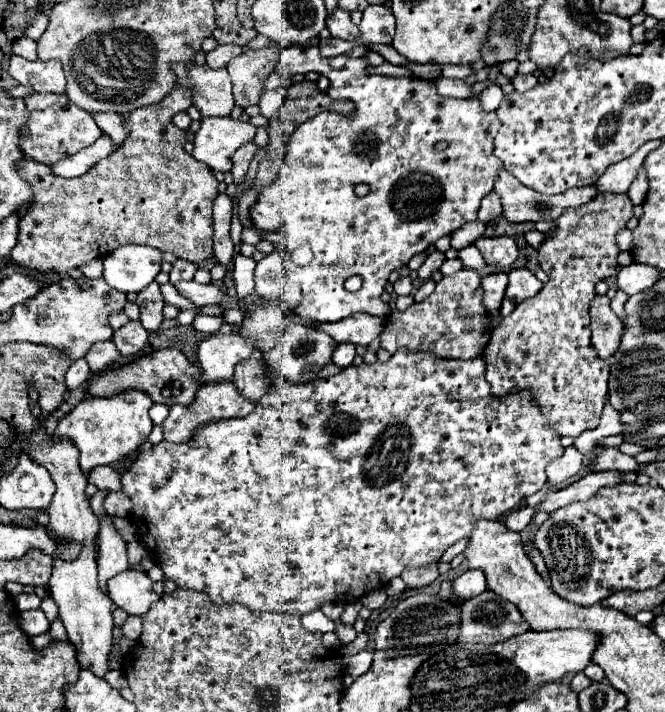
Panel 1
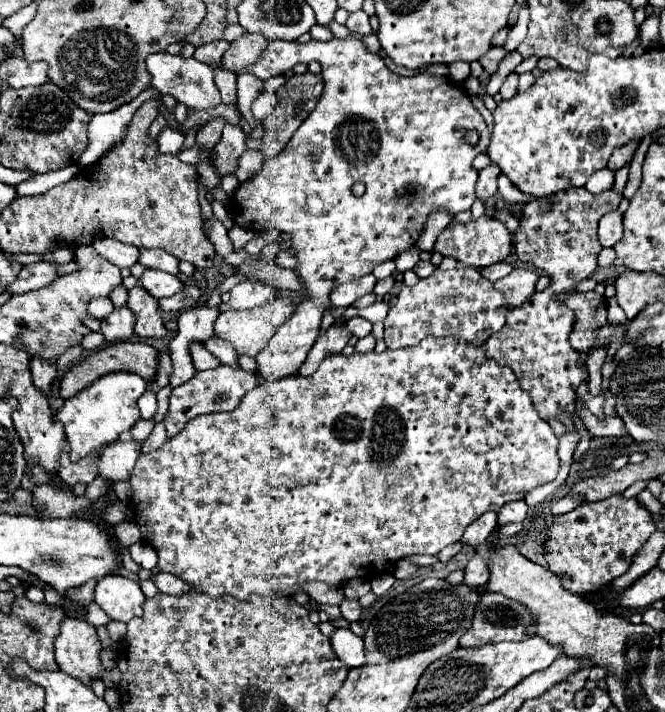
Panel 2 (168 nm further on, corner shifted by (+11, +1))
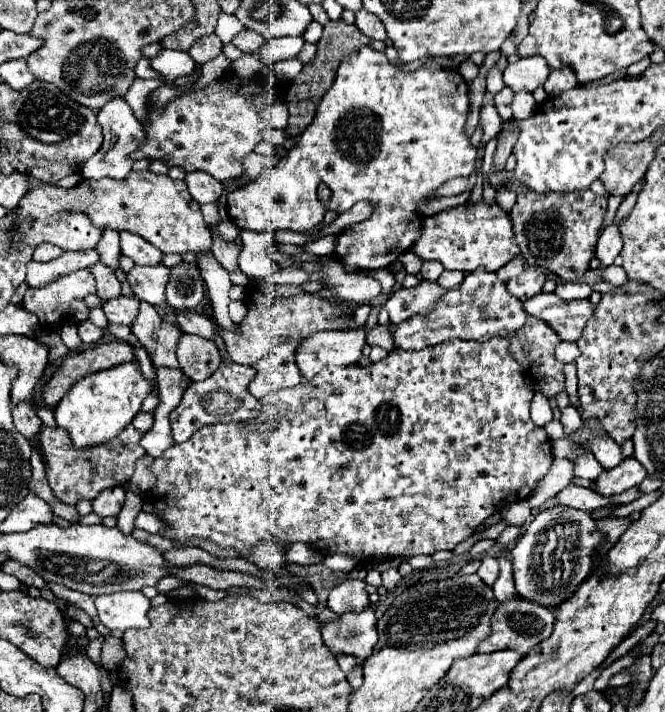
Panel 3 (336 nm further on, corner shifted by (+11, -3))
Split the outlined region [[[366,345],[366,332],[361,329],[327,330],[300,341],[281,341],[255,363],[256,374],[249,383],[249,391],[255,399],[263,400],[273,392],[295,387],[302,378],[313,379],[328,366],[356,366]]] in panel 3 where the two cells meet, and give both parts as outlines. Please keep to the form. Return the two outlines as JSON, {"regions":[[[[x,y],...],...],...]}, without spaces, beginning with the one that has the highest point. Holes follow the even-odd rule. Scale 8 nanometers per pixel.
{"regions":[[[[364,328],[321,331],[298,341],[295,362],[302,378],[313,379],[328,366],[356,366],[365,345]]],[[[284,340],[255,363],[256,374],[249,383],[255,399],[263,400],[273,392],[299,385],[302,376],[295,362],[298,341]]]]}

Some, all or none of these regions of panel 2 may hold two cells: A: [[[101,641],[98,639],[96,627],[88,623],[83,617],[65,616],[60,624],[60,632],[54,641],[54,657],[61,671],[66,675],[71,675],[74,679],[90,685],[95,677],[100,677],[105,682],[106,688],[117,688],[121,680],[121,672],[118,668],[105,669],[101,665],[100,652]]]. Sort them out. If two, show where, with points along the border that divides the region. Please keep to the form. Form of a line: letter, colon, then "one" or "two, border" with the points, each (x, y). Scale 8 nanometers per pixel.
A: one

